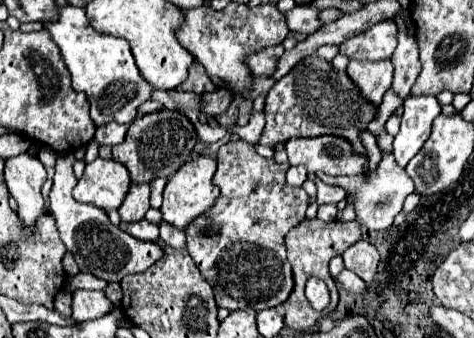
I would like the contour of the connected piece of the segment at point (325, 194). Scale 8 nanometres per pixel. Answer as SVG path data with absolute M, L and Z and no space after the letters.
M315 179L317 183L317 203L323 205L323 203L339 203L341 199L347 197L347 191L343 191L341 187L331 187L331 185L325 185L321 179Z

